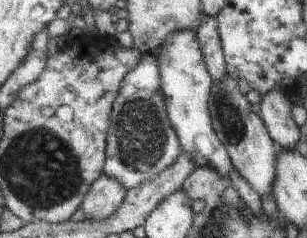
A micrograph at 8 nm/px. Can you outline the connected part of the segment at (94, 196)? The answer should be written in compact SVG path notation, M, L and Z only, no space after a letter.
M103 174L92 185L81 207L85 219L104 220L115 214L124 203L128 189L113 176Z

